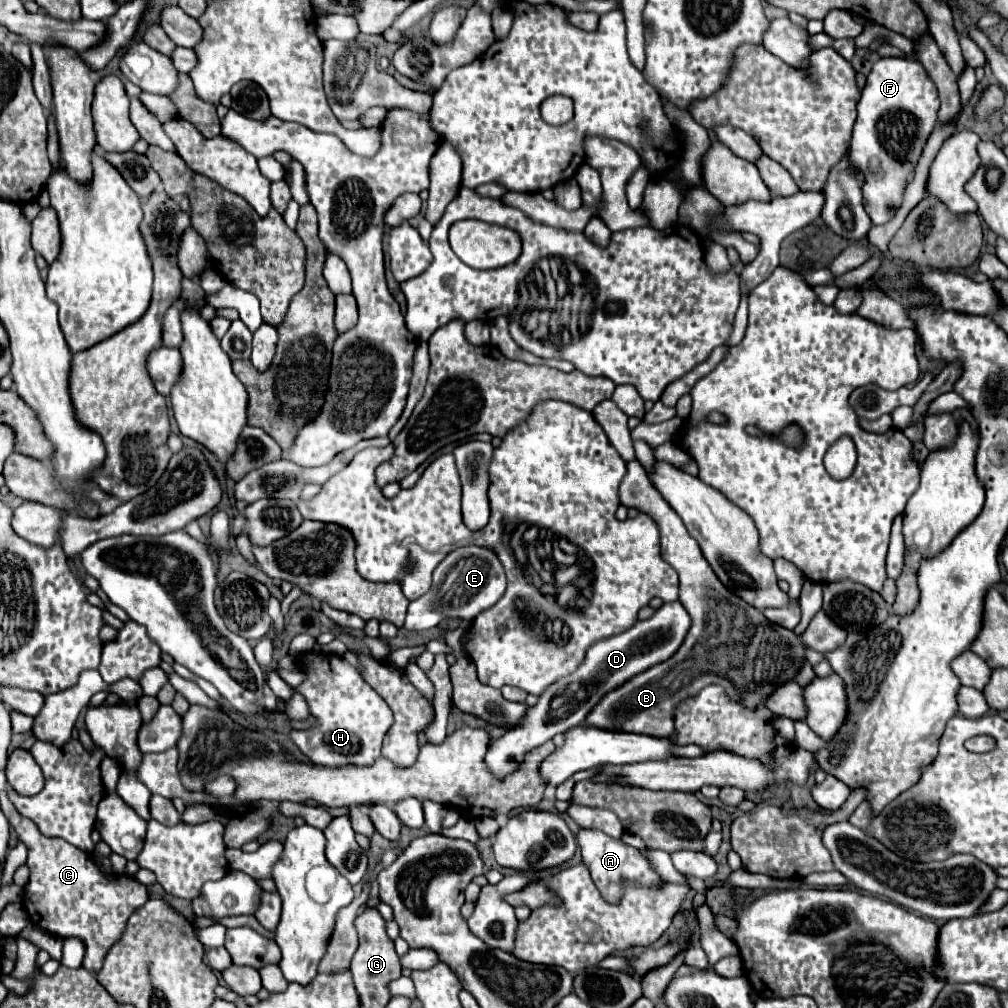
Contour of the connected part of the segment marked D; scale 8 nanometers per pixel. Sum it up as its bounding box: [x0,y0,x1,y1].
[486,602,690,776]

